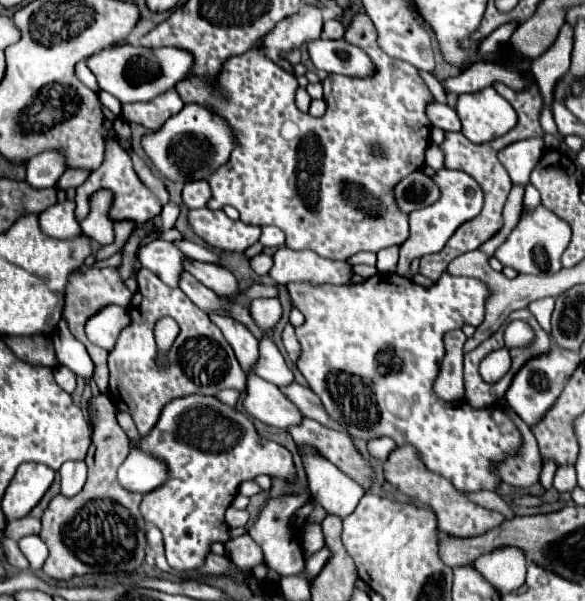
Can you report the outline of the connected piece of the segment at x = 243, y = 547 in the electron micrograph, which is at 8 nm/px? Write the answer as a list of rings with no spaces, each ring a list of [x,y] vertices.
[[[249,535],[231,539],[225,545],[225,549],[227,549],[229,559],[241,569],[253,569],[255,565],[261,565],[265,561],[261,547],[257,547],[257,543],[253,543],[253,539]]]

